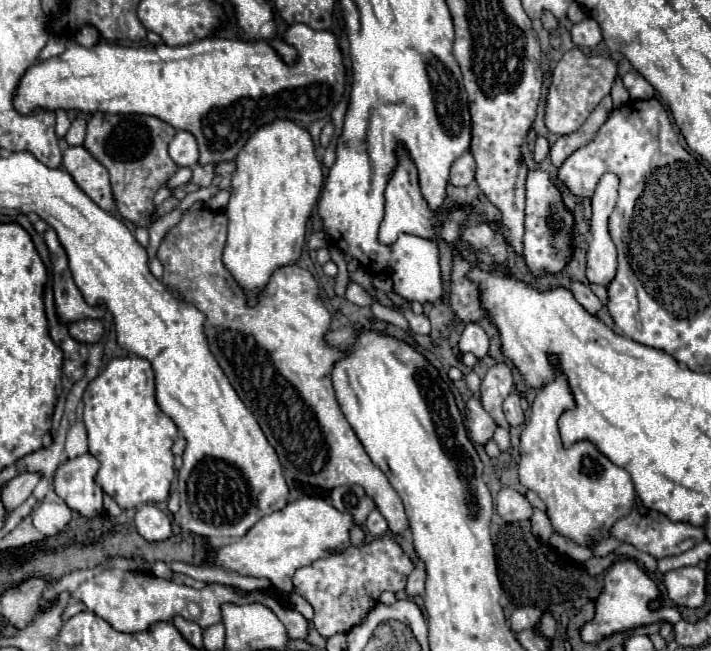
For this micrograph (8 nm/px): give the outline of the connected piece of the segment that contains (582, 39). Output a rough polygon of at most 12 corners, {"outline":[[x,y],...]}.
{"outline":[[592,17],[576,23],[570,35],[578,47],[596,47],[602,29]]}

